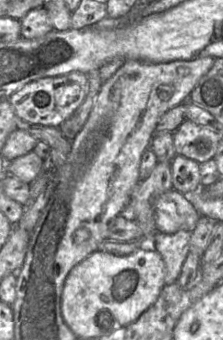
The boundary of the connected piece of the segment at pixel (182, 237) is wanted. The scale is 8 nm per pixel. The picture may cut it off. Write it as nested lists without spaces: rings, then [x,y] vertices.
[[[180,230],[173,234],[157,232],[151,239],[151,247],[162,257],[165,265],[165,284],[176,283],[182,265],[190,250],[191,232]]]

